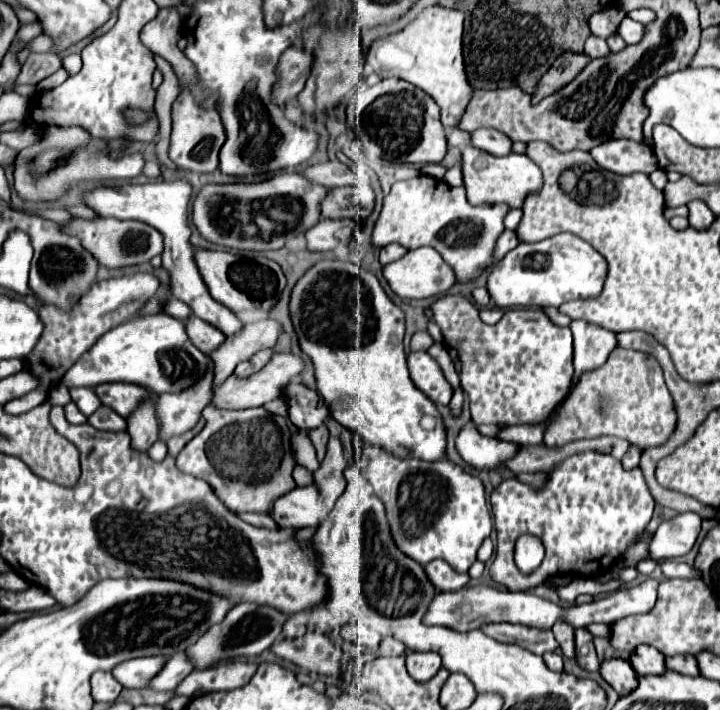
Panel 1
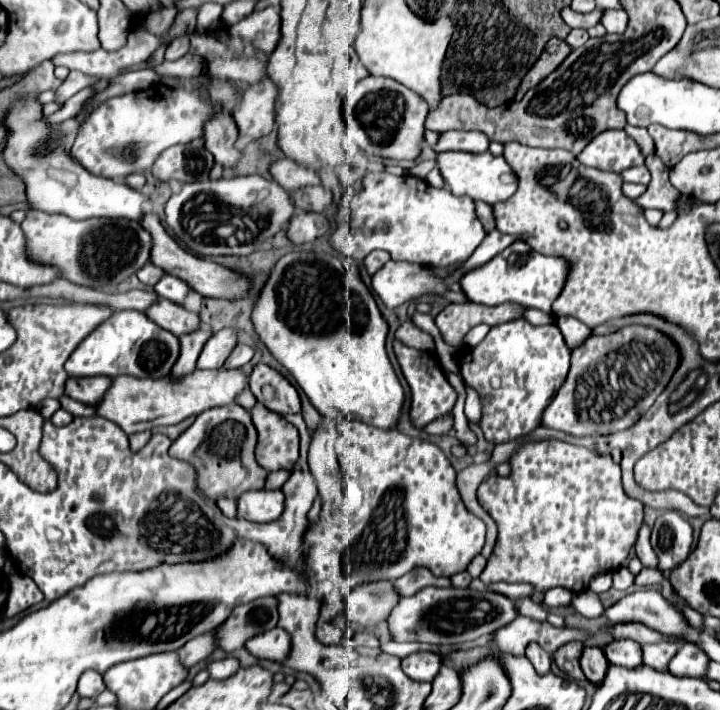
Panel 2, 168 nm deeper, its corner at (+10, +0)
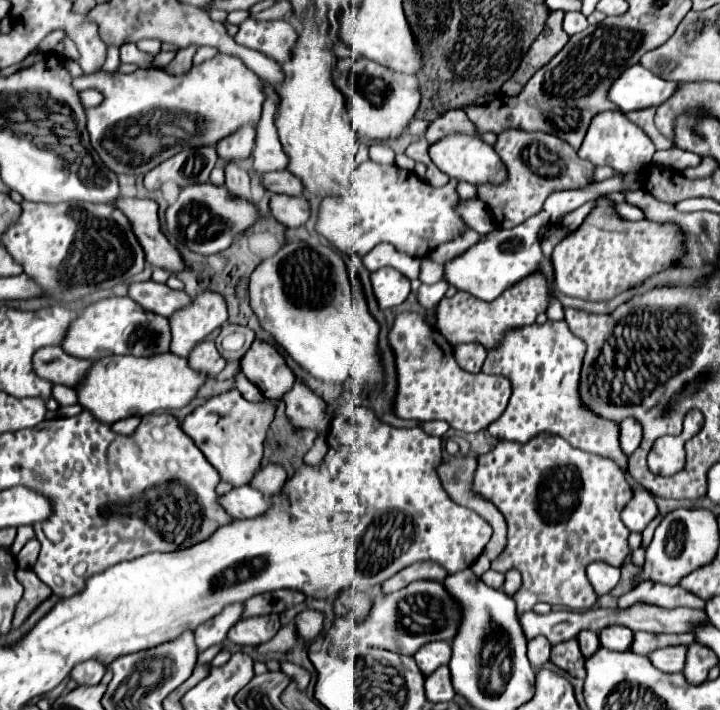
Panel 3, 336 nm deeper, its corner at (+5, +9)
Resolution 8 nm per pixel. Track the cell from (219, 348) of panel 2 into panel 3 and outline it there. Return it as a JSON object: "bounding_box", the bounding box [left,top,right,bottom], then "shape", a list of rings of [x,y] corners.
{"bounding_box":[189,340,225,376],"shape":[[[205,340],[201,344],[197,344],[189,356],[189,364],[191,368],[199,368],[199,372],[215,372],[215,376],[225,368],[225,360],[223,356],[219,356],[215,342],[213,340]]]}

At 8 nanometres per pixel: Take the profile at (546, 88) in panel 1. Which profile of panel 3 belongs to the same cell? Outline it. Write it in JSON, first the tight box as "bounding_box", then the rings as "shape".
{"bounding_box":[501,12,569,96],"shape":[[[551,12],[547,18],[545,30],[539,34],[535,44],[531,44],[531,52],[523,58],[523,64],[517,68],[515,76],[503,84],[501,92],[507,96],[517,96],[523,86],[529,82],[529,78],[543,68],[561,48],[569,42],[569,36],[563,32],[563,12]]]}

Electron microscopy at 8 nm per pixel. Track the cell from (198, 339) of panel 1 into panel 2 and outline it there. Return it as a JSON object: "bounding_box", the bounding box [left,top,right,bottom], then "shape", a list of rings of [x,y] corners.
{"bounding_box":[146,299,200,337],"shape":[[[158,299],[156,303],[152,303],[152,305],[146,309],[146,315],[148,315],[156,325],[160,325],[162,329],[174,333],[176,337],[178,337],[178,335],[184,335],[184,333],[192,333],[194,329],[200,327],[200,317],[198,317],[198,313],[186,311],[182,305],[172,303],[172,301],[168,301],[168,299]]]}

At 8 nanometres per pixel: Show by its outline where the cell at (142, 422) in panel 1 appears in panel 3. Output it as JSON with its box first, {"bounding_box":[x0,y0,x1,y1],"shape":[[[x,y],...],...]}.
{"bounding_box":[77,352,207,424],"shape":[[[171,352],[151,358],[135,356],[107,356],[93,364],[93,370],[77,386],[79,404],[99,416],[99,420],[113,424],[129,416],[145,416],[163,410],[179,410],[189,406],[199,388],[207,382],[203,372],[189,366],[187,358],[179,358]]]}

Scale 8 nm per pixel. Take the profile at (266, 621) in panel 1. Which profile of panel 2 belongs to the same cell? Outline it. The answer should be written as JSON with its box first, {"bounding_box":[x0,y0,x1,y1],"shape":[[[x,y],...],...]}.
{"bounding_box":[218,597,278,651],"shape":[[[262,597],[240,605],[218,627],[218,647],[224,651],[240,649],[250,637],[274,629],[278,623],[278,599]]]}

